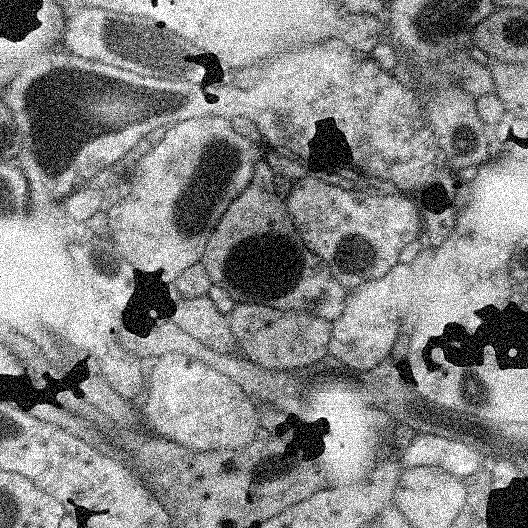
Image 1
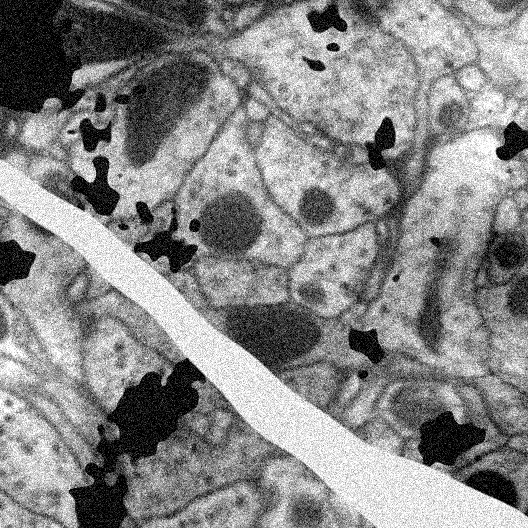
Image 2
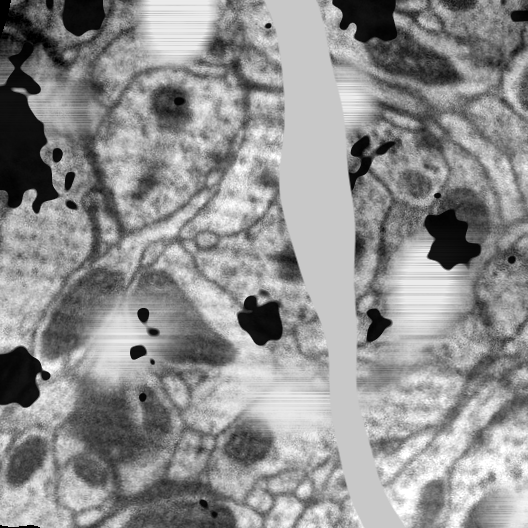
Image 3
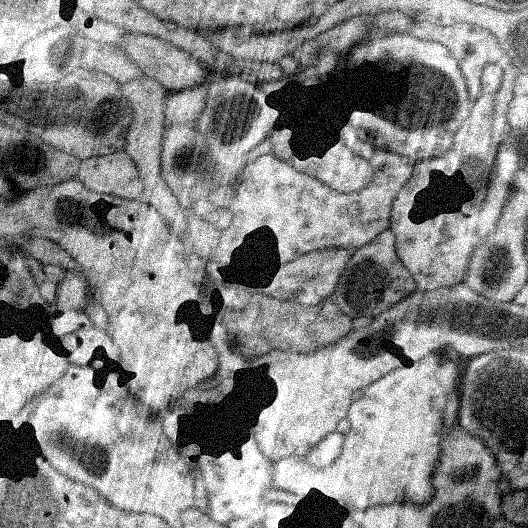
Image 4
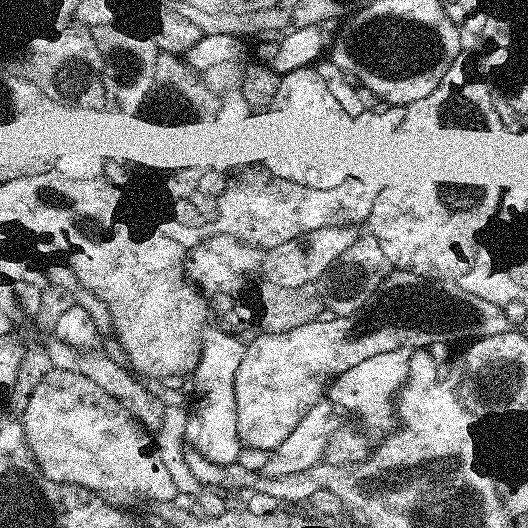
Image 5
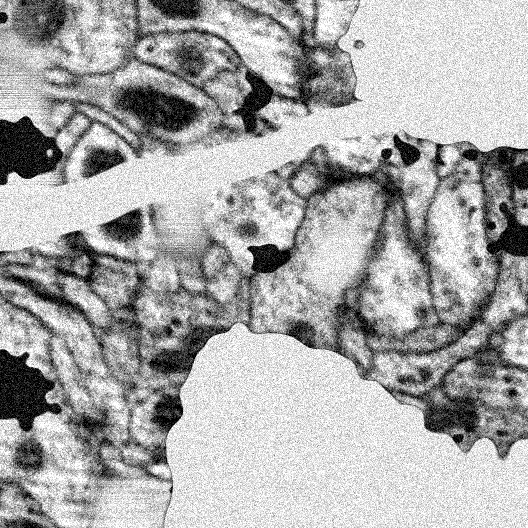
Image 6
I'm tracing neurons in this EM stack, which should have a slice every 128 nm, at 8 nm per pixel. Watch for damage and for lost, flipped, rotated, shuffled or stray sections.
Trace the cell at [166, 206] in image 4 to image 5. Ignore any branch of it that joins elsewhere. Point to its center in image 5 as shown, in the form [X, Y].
[129, 54]

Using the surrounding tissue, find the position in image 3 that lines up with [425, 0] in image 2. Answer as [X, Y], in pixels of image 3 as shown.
[91, 64]

